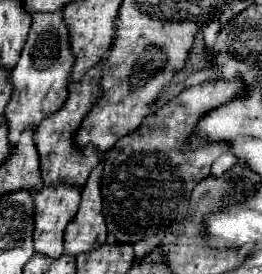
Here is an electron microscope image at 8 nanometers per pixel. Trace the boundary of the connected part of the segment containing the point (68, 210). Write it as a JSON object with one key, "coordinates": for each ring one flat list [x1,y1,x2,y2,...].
{"coordinates":[[58,184,58,188,34,188,30,194,36,206,34,248,38,254,56,258,62,254,64,230,78,210,80,192,78,188,66,188,66,184]]}

